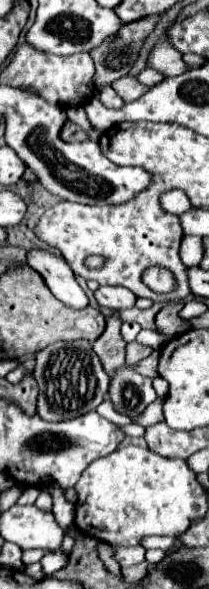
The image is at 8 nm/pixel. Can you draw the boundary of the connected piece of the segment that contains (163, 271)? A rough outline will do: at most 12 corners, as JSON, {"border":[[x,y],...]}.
{"border":[[149,266],[143,282],[155,292],[175,290],[175,278],[167,268]]}

